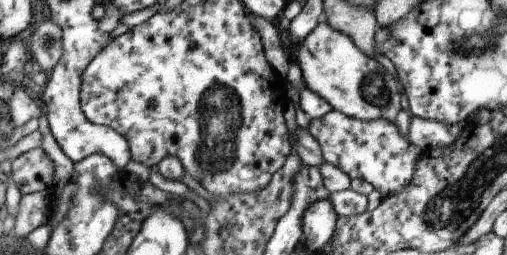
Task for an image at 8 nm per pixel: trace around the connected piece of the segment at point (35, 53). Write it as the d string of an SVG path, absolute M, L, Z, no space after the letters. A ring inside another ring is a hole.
M51 19L46 20L34 29L30 38L30 53L34 61L37 61L44 71L51 72L64 53L60 27Z

